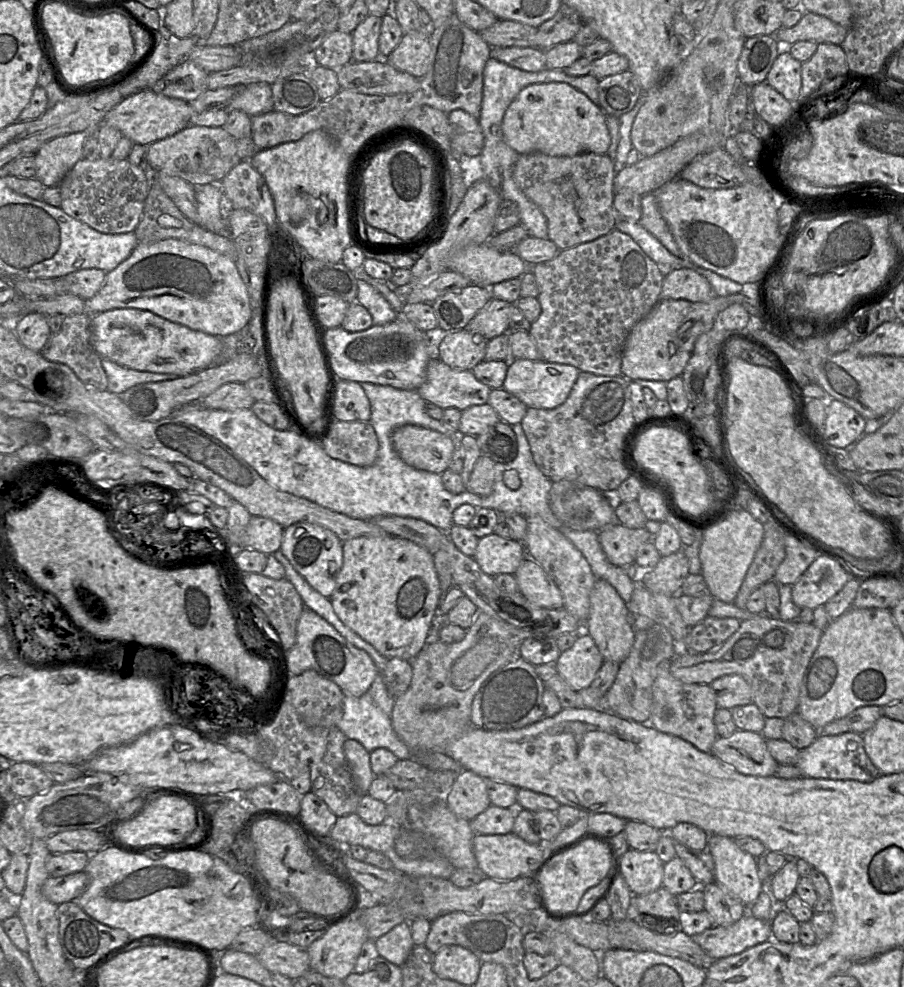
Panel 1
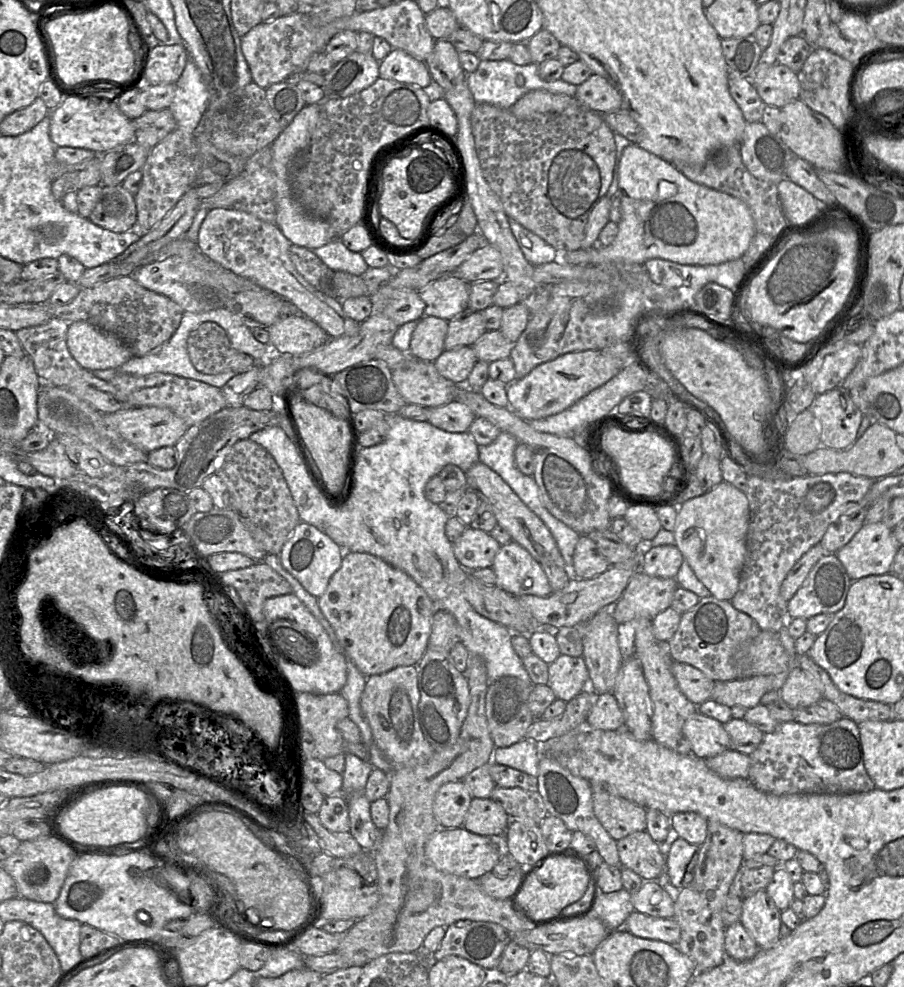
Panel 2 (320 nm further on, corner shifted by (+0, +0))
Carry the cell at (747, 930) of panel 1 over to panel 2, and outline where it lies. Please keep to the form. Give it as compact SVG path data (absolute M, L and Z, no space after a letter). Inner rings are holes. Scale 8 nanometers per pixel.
M636 910L629 914L623 928L637 937L670 945L676 945L681 936L680 926L673 918L653 917Z

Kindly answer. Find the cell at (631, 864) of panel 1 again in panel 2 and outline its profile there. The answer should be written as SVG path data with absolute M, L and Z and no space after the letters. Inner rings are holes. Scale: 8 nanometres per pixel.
M647 830L637 831L617 841L621 867L638 874L644 881L656 881L666 871L666 850Z

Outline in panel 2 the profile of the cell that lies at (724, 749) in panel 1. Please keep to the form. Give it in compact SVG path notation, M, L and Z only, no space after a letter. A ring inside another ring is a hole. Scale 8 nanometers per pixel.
M696 711L683 725L683 733L692 746L692 754L699 758L713 757L731 749L731 741L724 725Z

